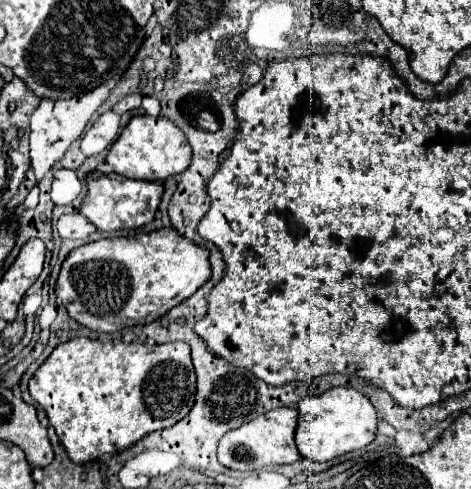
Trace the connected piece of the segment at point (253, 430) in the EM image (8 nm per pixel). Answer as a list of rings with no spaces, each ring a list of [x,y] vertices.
[[[277,408],[271,410],[247,424],[243,424],[237,430],[227,432],[217,448],[219,462],[225,468],[231,470],[241,470],[241,472],[251,472],[259,470],[265,466],[277,466],[277,464],[293,464],[301,458],[297,452],[293,432],[297,430],[297,408]]]

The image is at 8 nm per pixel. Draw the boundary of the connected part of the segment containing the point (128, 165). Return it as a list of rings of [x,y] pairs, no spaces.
[[[135,116],[129,120],[129,124],[123,128],[119,138],[113,142],[113,146],[107,152],[107,164],[125,178],[137,178],[137,180],[151,180],[151,182],[163,182],[169,176],[177,176],[185,172],[191,164],[191,146],[183,132],[169,122],[167,118],[153,118],[153,116]]]

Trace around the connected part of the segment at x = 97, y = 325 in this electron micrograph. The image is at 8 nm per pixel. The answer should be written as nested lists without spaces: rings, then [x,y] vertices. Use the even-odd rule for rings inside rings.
[[[173,228],[155,230],[149,234],[133,236],[133,238],[111,238],[111,240],[97,240],[85,246],[75,248],[61,266],[55,294],[57,302],[61,302],[69,316],[77,320],[81,326],[95,330],[95,332],[119,332],[123,328],[145,326],[191,294],[195,294],[207,280],[211,278],[211,264],[209,252],[191,240],[177,234]]]

